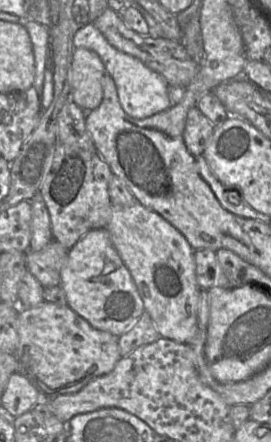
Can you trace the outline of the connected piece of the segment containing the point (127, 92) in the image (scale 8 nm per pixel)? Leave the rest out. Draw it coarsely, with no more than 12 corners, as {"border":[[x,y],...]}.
{"border":[[94,22],[75,48],[99,55],[132,118],[171,106],[169,84],[139,58],[111,45]]}

